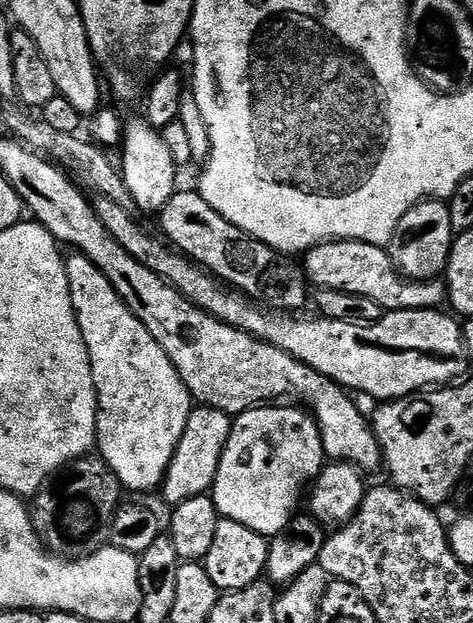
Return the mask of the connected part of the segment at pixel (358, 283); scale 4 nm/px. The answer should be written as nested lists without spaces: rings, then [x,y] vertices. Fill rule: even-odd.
[[[323,241],[304,254],[307,282],[318,289],[335,289],[360,295],[380,303],[383,311],[396,309],[438,309],[448,301],[445,280],[408,281],[392,263],[389,252],[381,245],[363,241]]]

